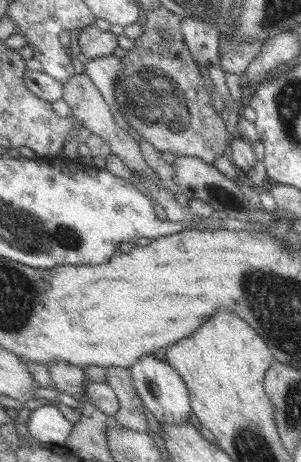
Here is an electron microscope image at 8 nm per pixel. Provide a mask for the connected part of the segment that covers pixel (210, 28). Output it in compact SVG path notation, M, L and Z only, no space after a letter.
M182 18L180 32L194 65L200 64L208 69L219 63L218 39L223 37L223 33L212 23Z

